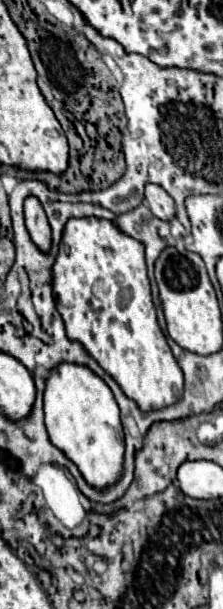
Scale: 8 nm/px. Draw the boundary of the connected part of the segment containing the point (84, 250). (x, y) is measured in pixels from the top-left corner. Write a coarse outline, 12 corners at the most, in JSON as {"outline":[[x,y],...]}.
{"outline":[[66,223],[52,289],[68,339],[144,413],[184,377],[144,245]]}

